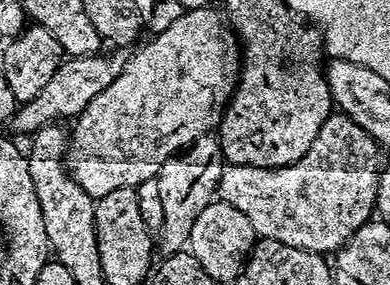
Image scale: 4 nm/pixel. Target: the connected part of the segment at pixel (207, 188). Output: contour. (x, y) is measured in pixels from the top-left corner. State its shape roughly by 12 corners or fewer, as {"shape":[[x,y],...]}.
{"shape":[[212,134],[164,163],[161,253],[189,243],[217,199],[224,150]]}

